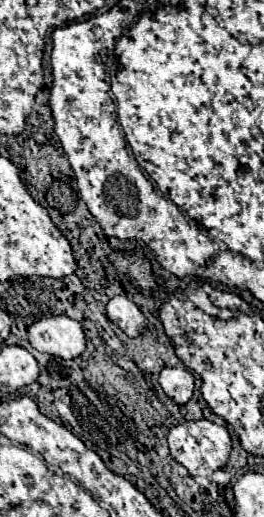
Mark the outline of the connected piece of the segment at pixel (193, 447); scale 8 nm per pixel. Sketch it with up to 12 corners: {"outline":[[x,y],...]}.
{"outline":[[209,420],[175,426],[171,456],[209,478],[231,452],[231,434]]}

